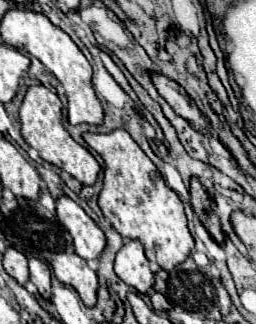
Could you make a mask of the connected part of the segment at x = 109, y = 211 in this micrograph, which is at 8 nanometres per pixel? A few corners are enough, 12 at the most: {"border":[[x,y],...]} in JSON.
{"border":[[125,130],[87,132],[99,208],[167,272],[195,246],[177,192]]}

